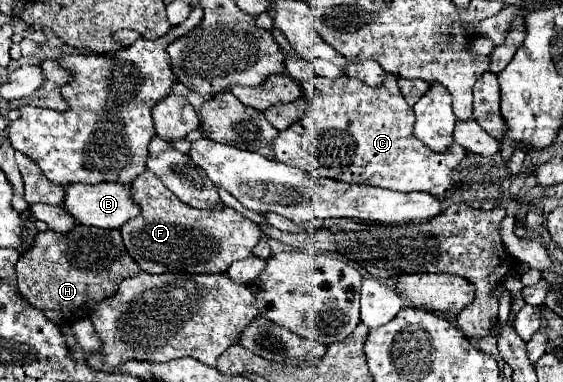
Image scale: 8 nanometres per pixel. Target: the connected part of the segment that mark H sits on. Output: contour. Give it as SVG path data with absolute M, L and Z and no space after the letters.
M76 225L68 233L36 233L34 245L18 259L18 291L38 307L50 321L70 325L92 315L92 309L106 297L112 297L122 279L138 275L140 265L128 255L118 229L98 229Z

